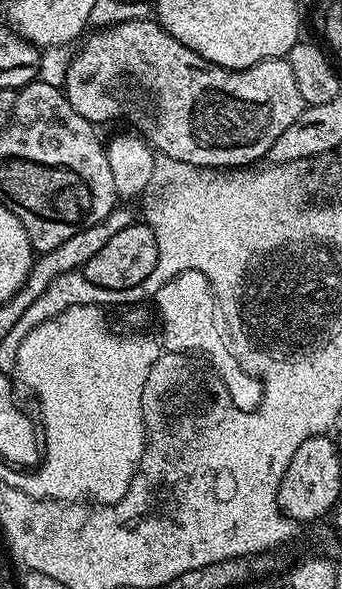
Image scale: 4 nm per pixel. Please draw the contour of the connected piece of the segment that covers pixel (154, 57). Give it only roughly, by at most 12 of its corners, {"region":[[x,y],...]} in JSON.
{"region":[[152,18],[92,33],[62,89],[152,101],[163,157],[248,168],[304,111],[287,57],[222,68]]}

